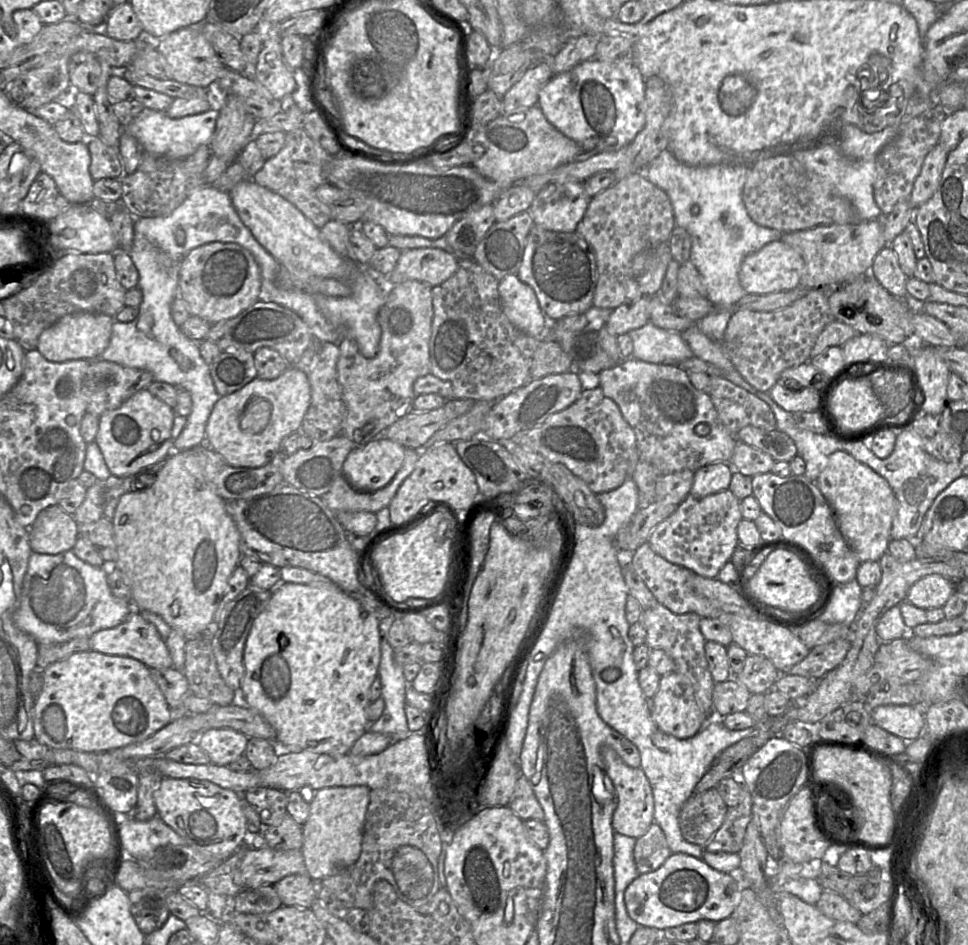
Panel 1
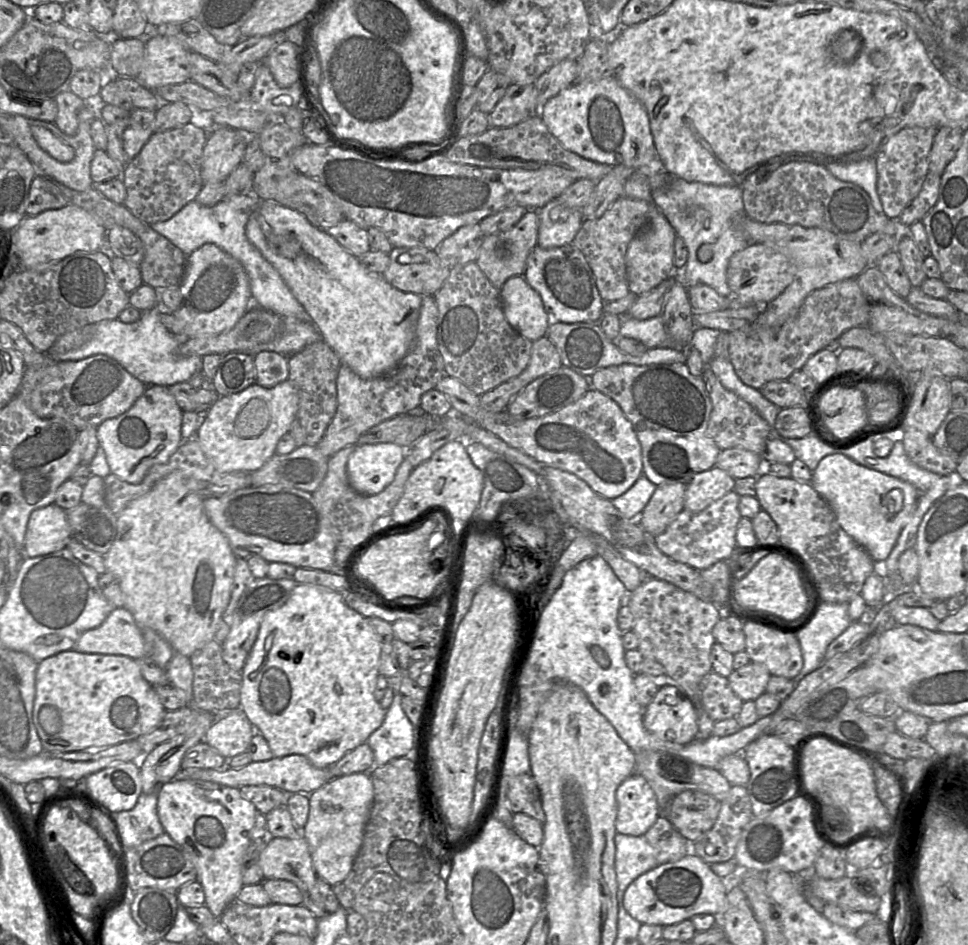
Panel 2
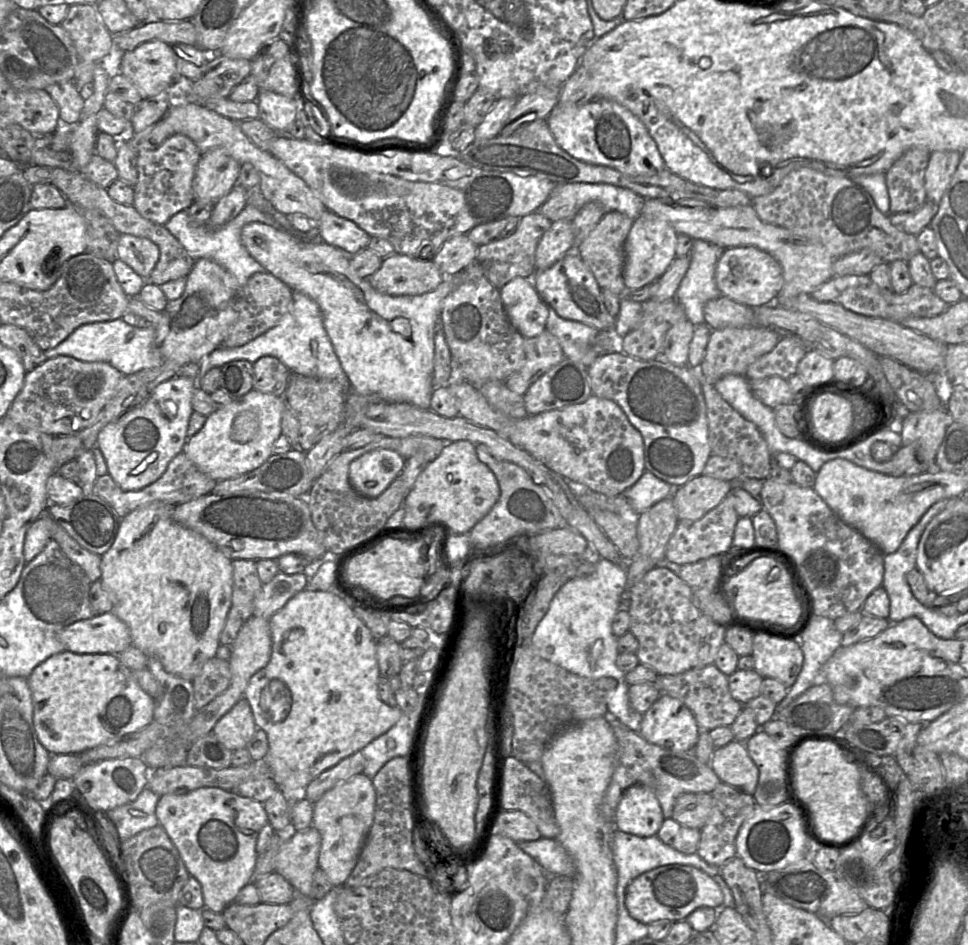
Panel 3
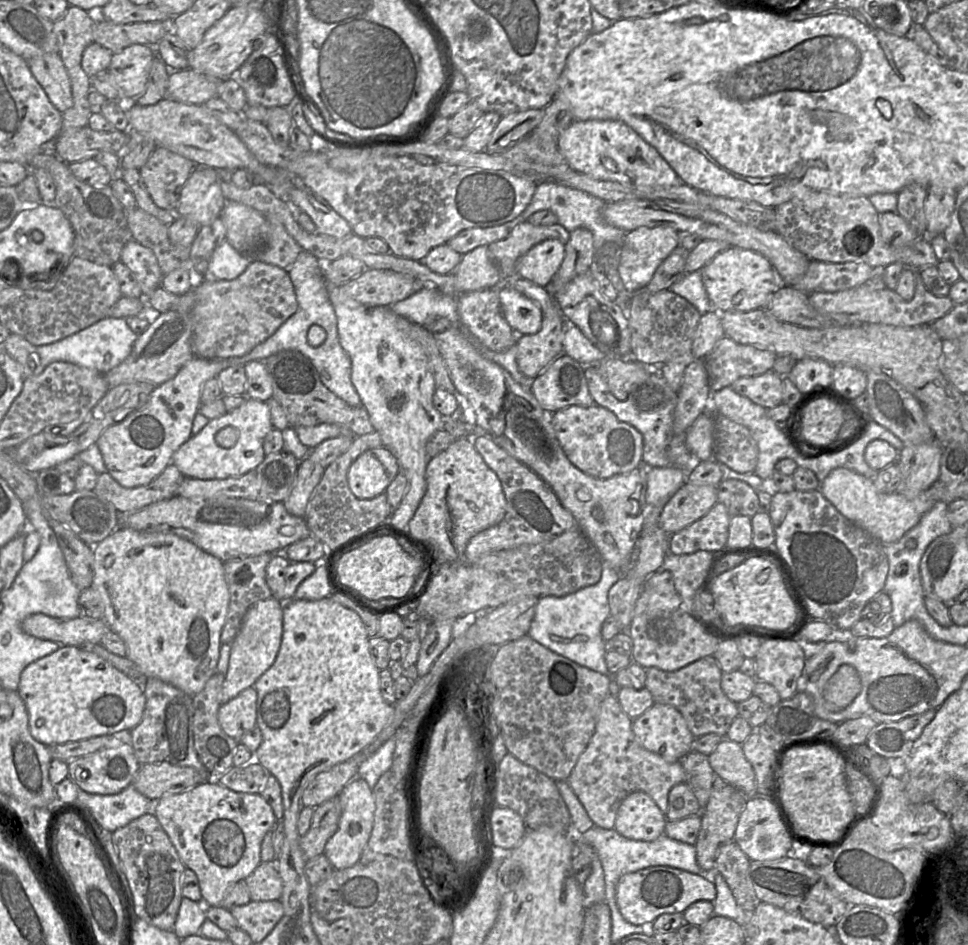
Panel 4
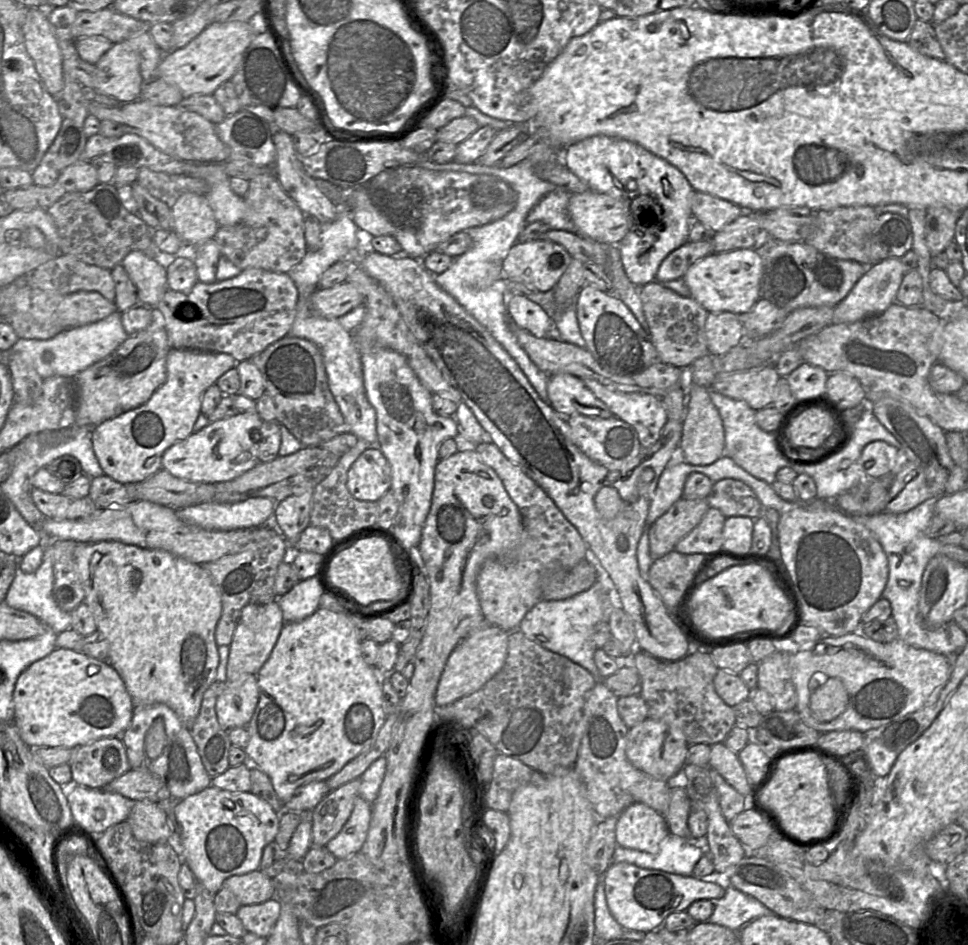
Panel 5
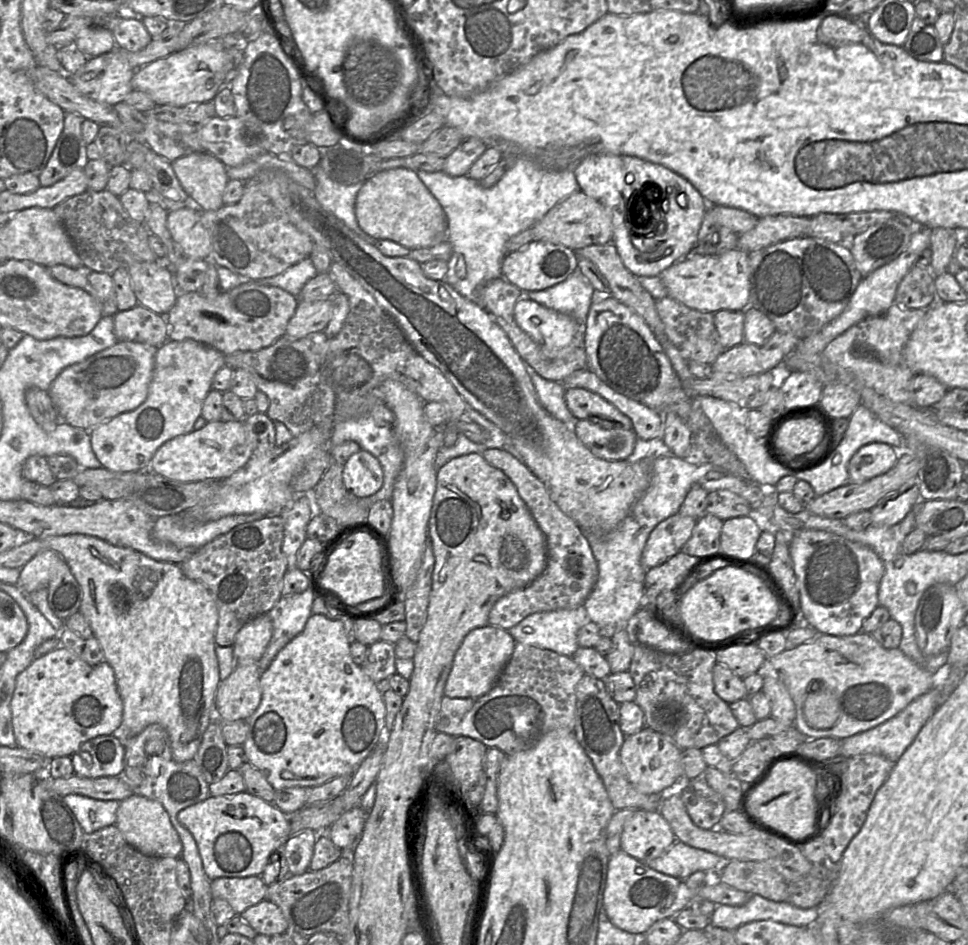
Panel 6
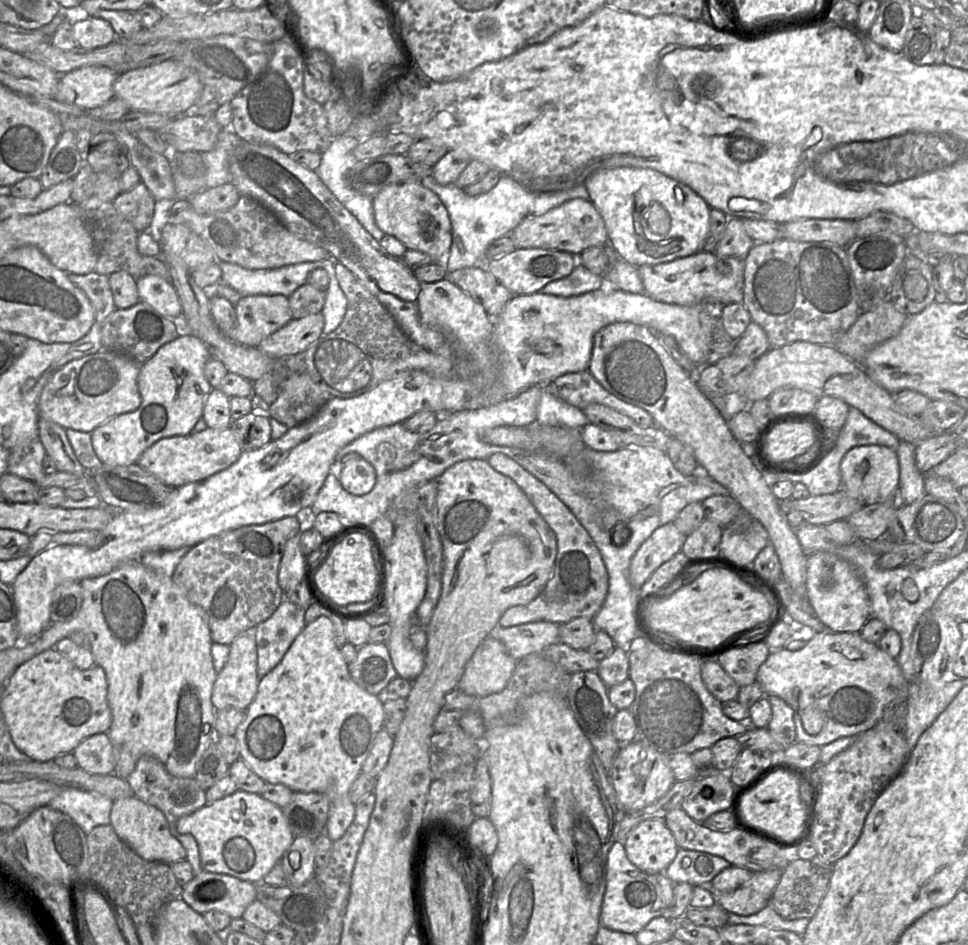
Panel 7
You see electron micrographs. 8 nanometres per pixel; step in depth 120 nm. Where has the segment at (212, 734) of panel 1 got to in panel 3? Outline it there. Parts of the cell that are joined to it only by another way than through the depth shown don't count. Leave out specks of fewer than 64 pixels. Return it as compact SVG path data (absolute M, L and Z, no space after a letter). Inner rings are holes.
M240 699L215 725L213 734L228 749L245 748L258 727L249 701Z

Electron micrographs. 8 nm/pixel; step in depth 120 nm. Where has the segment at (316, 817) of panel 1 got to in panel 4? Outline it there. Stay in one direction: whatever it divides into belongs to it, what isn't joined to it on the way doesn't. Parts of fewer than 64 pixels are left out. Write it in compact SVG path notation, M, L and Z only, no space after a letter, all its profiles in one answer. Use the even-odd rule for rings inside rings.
M359 777L352 779L337 797L341 806L341 816L337 831L325 845L324 854L334 869L341 870L356 865L360 860L373 828L375 799L373 789Z

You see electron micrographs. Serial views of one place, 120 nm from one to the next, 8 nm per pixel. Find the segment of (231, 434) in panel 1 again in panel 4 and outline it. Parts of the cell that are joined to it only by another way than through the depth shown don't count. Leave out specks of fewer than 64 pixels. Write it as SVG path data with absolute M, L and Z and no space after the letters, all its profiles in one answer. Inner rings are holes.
M247 398L238 408L221 417L209 420L198 434L192 435L176 450L171 463L186 478L209 480L241 476L256 468L265 459L263 441L272 428L270 409L267 403ZM227 426L237 428L239 431L238 440L231 448L223 448L216 442L218 431Z

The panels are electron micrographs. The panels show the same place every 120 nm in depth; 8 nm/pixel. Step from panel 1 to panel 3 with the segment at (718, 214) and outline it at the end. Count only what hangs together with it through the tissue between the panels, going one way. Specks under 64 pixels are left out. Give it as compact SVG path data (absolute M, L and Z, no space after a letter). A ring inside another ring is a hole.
M693 240L689 253L690 265L676 291L675 299L694 326L705 323L705 304L722 296L716 284L715 269L724 250L704 240Z

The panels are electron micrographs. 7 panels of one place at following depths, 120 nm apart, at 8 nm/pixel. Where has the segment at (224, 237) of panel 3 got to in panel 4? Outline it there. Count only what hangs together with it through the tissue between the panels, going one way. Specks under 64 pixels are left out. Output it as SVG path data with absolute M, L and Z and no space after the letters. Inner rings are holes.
M225 240L214 250L205 278L234 280L247 269L252 260Z

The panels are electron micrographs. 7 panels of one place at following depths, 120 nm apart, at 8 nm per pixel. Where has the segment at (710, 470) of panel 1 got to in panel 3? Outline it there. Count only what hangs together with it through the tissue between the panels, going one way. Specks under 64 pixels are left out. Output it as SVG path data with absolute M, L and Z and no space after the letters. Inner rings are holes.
M699 475L690 479L684 485L675 488L671 495L678 520L698 520L716 507L730 492L733 485L729 481Z

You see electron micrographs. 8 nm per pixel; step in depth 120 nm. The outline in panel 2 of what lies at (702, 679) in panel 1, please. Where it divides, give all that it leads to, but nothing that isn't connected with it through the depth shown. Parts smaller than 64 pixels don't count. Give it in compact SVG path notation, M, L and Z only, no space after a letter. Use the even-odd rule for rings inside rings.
M644 574L644 581L630 593L629 608L634 617L633 629L638 636L638 650L644 658L651 658L662 664L669 676L679 686L693 703L698 716L698 737L704 740L713 735L715 722L709 717L701 706L700 682L702 678L712 671L711 649L716 642L712 630L723 615L722 609L717 605L705 602L690 592L684 591L675 585Z

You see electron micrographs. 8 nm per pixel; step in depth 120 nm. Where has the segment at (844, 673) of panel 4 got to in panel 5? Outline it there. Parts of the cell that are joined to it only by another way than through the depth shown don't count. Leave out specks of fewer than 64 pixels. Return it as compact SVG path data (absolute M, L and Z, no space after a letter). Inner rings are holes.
M838 678L828 680L817 687L810 697L811 715L821 723L827 723L843 714L849 703L849 694Z

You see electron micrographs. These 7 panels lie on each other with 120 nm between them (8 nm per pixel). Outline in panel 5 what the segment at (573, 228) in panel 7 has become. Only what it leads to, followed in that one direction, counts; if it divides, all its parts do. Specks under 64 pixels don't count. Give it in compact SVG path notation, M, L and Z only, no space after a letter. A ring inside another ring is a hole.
M592 190L572 193L568 203L568 213L579 235L601 244L619 247L620 242L630 231L631 214L629 205L606 194L600 194Z

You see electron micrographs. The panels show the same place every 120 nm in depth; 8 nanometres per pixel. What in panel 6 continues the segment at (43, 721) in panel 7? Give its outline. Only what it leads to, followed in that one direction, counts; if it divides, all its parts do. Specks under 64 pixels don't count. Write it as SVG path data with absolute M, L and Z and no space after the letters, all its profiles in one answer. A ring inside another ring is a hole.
M62 646L34 659L18 674L10 709L16 744L47 759L71 756L82 743L97 736L112 735L122 724L123 716L123 703L112 667L105 661L90 665Z

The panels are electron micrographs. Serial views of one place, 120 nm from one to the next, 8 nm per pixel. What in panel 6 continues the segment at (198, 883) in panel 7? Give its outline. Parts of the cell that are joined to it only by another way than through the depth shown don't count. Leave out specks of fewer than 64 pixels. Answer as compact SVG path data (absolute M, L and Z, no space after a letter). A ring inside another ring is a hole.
M261 876L221 877L211 881L213 899L226 900L236 915L266 899L267 888Z

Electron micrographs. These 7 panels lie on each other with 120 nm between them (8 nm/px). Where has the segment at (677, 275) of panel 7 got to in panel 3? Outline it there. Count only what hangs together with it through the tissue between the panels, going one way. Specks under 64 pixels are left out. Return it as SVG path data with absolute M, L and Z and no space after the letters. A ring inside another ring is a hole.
M755 246L726 248L717 262L715 280L723 296L749 307L774 303L784 283L780 263L771 254Z

